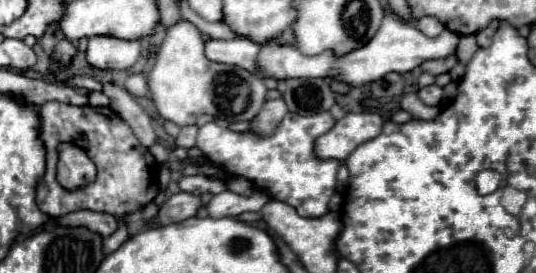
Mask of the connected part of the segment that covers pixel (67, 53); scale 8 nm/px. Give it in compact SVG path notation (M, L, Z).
M60 40L60 42L56 44L56 50L54 50L52 58L56 58L56 60L66 68L66 66L70 64L70 60L72 60L74 52L76 52L76 48L72 46L72 42L70 42L70 40Z

